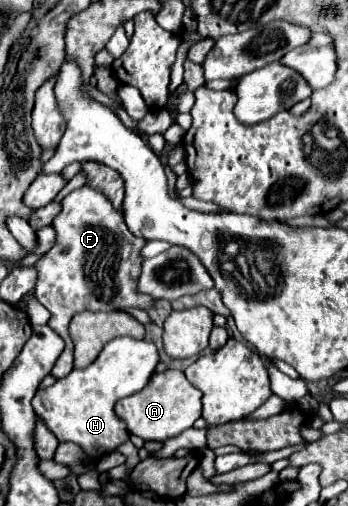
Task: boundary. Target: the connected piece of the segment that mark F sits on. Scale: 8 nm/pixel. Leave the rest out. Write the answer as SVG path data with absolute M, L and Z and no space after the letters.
M90 187L72 191L62 199L62 213L52 227L58 233L56 245L36 263L36 299L52 313L50 327L60 333L66 347L52 367L50 375L56 379L66 377L74 369L74 345L68 333L68 325L76 313L82 311L118 311L128 307L146 309L154 301L136 293L136 277L142 267L140 249L146 241L132 237L124 225L120 211L112 207L108 197Z

